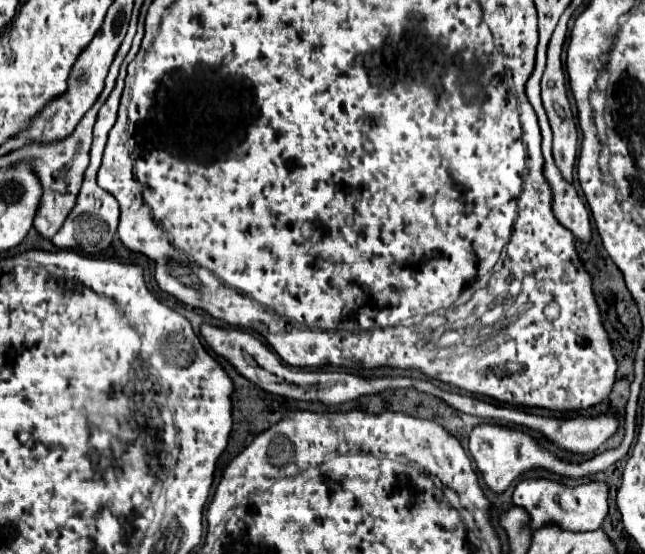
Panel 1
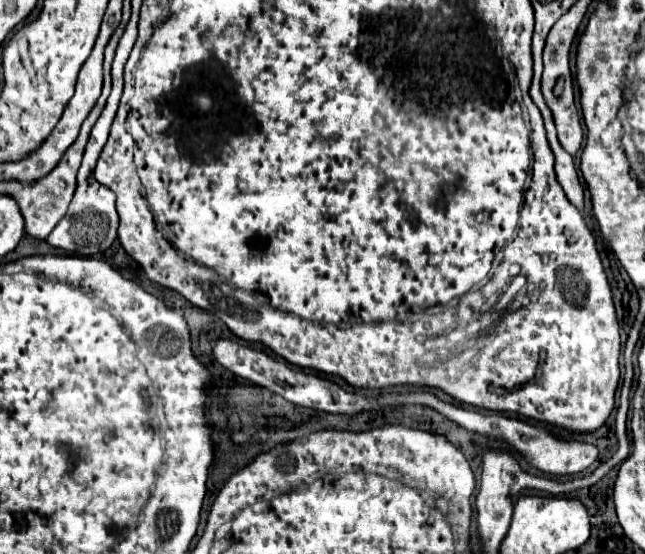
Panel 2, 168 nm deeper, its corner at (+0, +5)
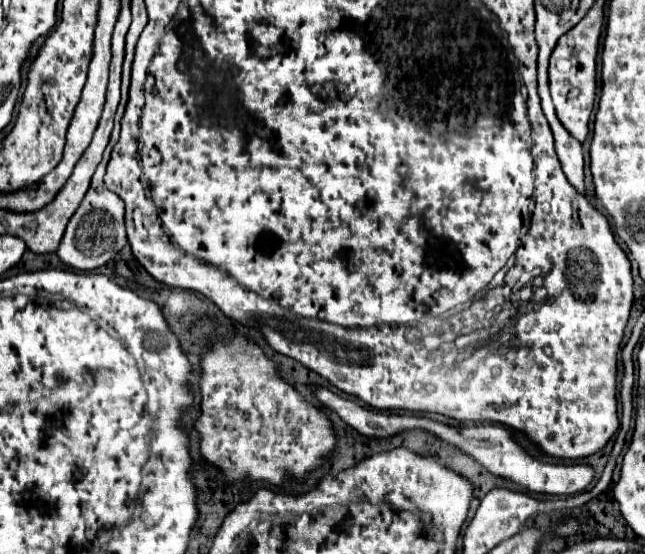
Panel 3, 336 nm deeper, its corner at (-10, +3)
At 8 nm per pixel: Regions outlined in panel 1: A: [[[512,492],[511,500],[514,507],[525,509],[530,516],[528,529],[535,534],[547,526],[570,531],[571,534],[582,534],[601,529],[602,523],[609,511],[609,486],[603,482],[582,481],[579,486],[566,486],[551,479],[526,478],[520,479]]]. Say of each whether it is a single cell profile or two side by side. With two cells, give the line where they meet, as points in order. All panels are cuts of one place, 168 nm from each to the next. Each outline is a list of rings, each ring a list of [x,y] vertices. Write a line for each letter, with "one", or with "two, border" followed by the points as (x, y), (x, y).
A: one

